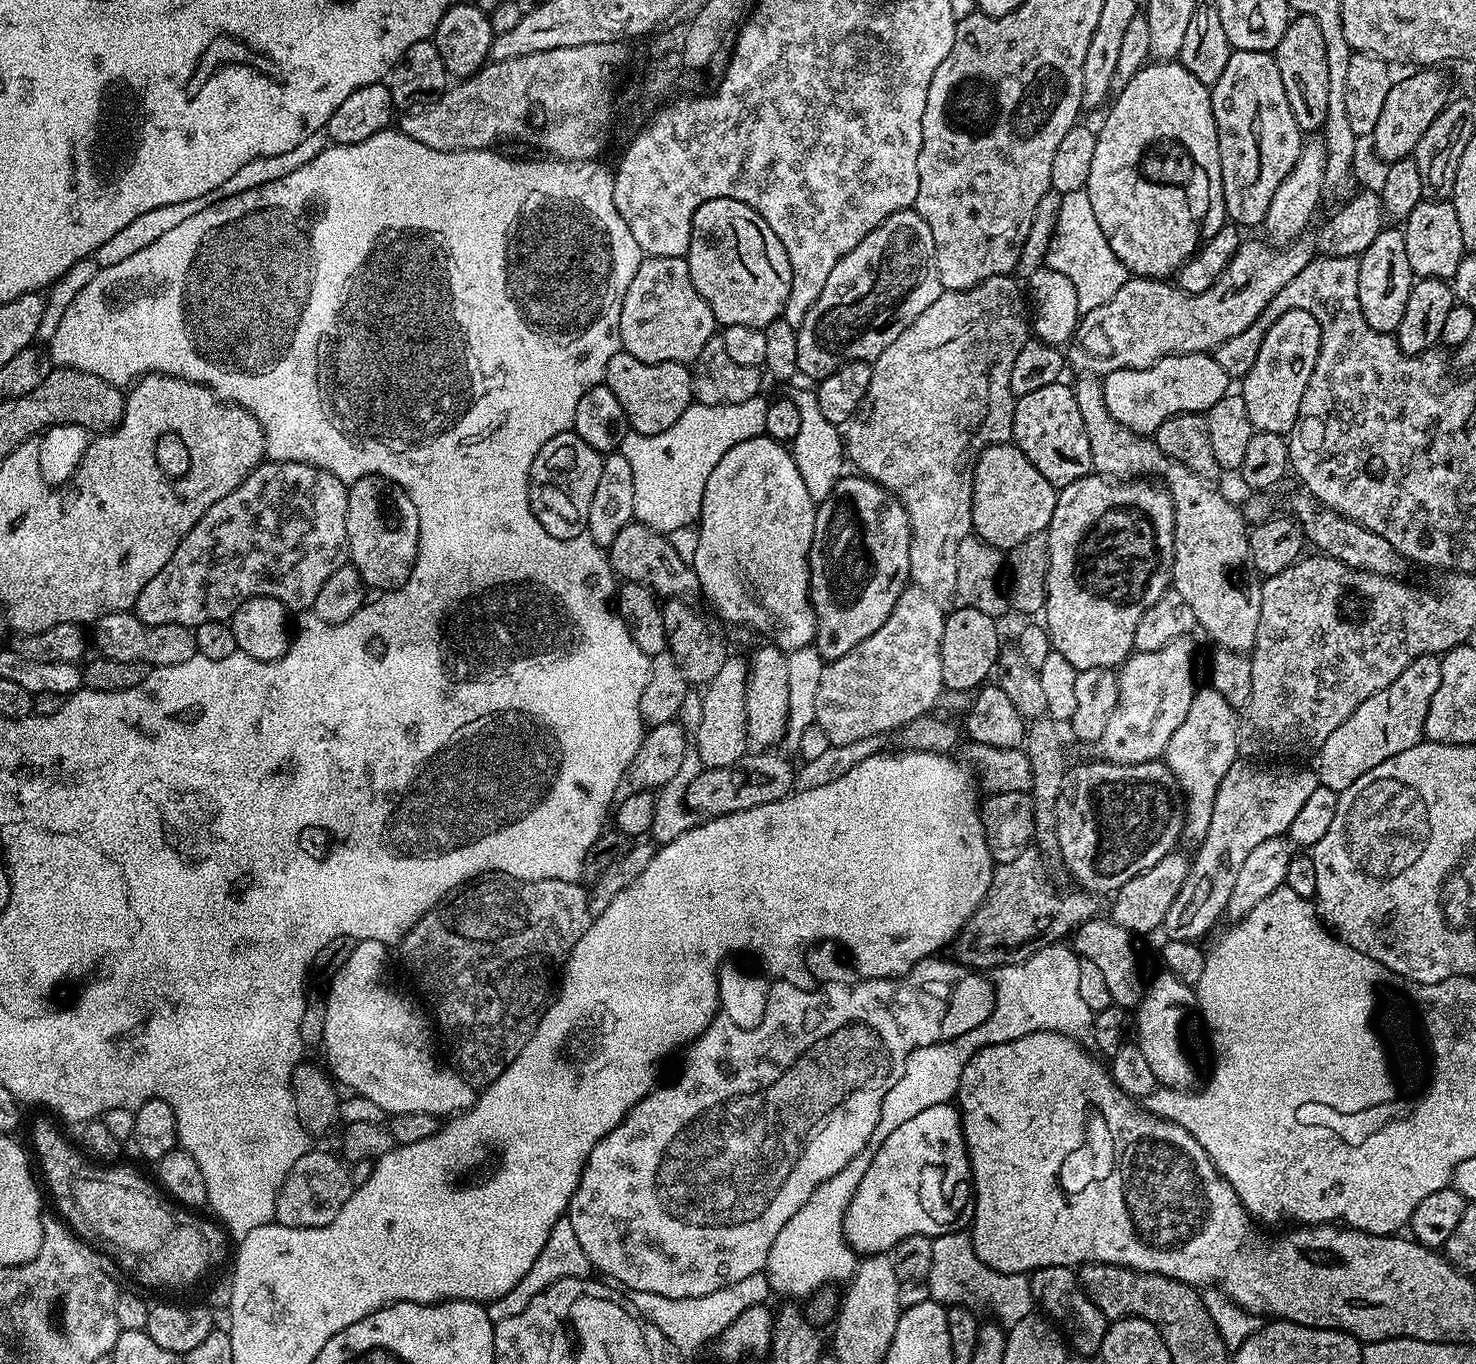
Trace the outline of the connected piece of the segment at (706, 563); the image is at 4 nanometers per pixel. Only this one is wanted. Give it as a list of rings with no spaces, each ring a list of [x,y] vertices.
[[[767,434],[743,440],[738,446],[726,450],[722,462],[714,466],[714,474],[706,478],[706,490],[702,494],[700,533],[690,562],[702,596],[716,607],[722,619],[761,632],[785,654],[809,647],[816,639],[816,611],[810,599],[808,555],[814,538],[817,507],[802,482],[791,451]]]

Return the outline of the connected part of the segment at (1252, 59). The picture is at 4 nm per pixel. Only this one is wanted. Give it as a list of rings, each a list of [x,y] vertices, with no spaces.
[[[1233,51],[1230,62],[1226,62],[1226,70],[1222,70],[1222,78],[1211,85],[1210,91],[1212,113],[1218,130],[1218,154],[1222,166],[1227,219],[1237,226],[1263,225],[1270,210],[1270,202],[1274,202],[1274,192],[1278,186],[1282,186],[1290,170],[1294,170],[1294,162],[1298,162],[1302,143],[1302,133],[1298,122],[1294,122],[1294,114],[1286,98],[1286,86],[1282,86],[1282,74],[1278,74],[1275,55],[1272,52]]]

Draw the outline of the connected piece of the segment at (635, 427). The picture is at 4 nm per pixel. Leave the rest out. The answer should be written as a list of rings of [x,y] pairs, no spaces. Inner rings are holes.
[[[623,350],[616,352],[614,358],[610,358],[610,362],[606,366],[604,384],[612,391],[614,398],[618,398],[618,406],[622,406],[622,410],[626,414],[629,429],[647,436],[662,434],[662,430],[670,430],[670,426],[674,426],[674,422],[678,422],[678,418],[682,418],[684,411],[694,402],[692,373],[688,364],[675,364],[674,362],[651,364],[642,362]]]

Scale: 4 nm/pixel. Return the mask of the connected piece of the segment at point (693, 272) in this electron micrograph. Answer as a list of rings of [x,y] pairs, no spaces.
[[[727,196],[702,202],[702,206],[698,206],[692,219],[692,233],[686,259],[694,290],[698,290],[698,294],[702,294],[702,298],[710,306],[717,325],[754,326],[765,329],[783,317],[784,307],[790,298],[792,281],[792,267],[786,254],[786,246],[782,246],[778,234],[770,230],[766,218],[762,218],[741,200]]]

